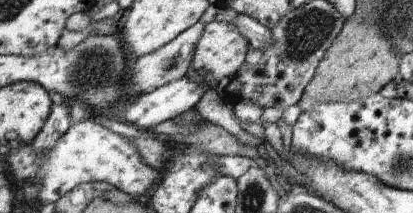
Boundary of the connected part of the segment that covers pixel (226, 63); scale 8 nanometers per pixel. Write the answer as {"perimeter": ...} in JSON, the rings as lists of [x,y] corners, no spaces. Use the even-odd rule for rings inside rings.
{"perimeter":[[[214,20],[204,26],[191,64],[196,71],[210,73],[216,81],[234,77],[250,48],[249,41],[234,23]]]}

